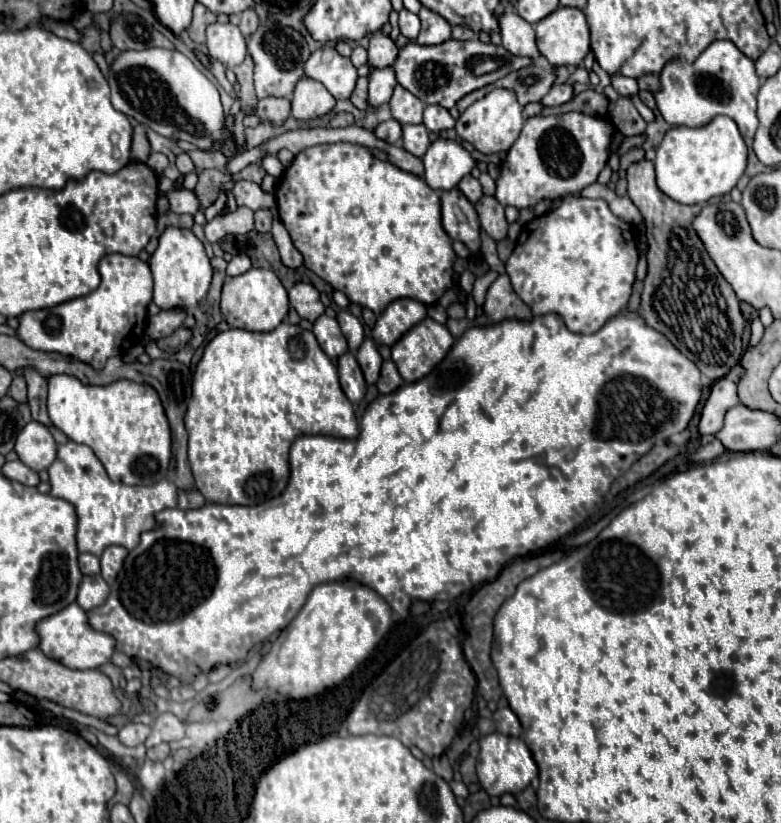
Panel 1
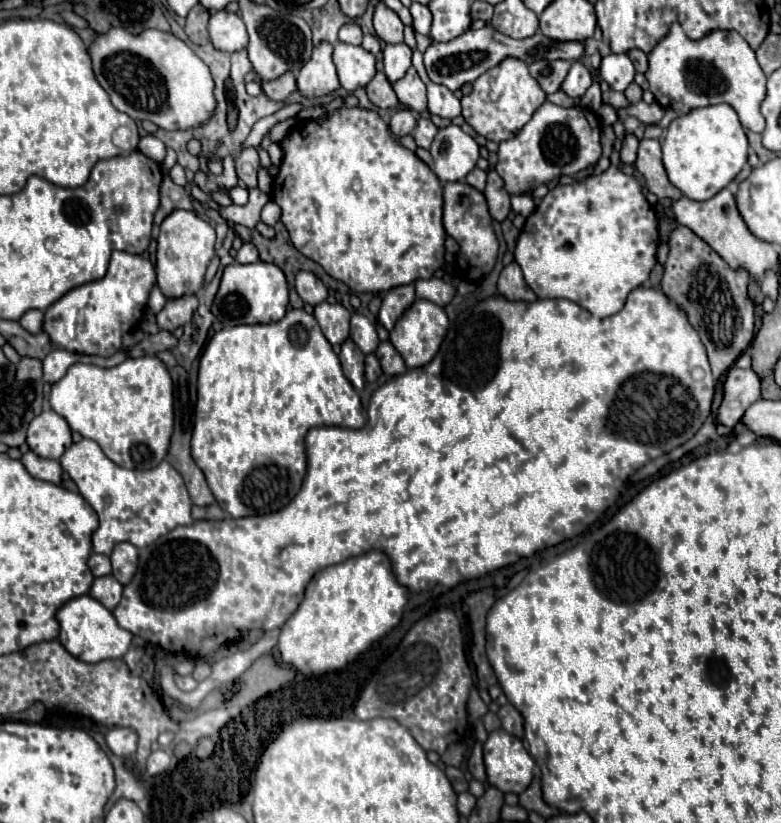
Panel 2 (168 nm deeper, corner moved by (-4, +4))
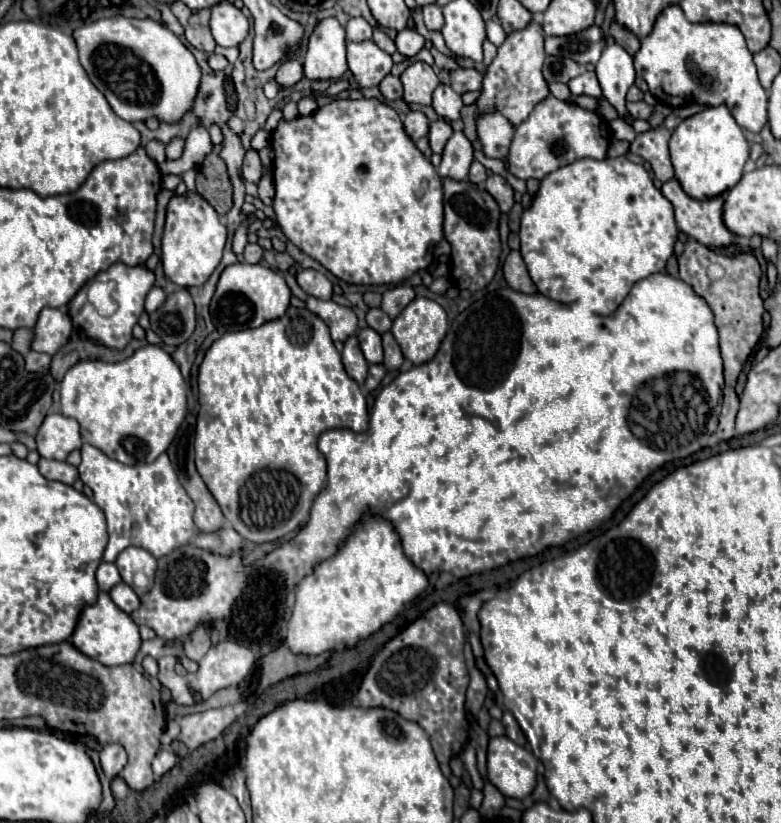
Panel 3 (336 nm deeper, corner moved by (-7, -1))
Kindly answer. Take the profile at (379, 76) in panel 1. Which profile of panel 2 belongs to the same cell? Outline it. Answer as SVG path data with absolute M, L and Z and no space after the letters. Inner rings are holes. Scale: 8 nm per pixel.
M387 45L383 51L383 73L387 75L389 83L397 83L405 71L411 67L411 49L401 45Z

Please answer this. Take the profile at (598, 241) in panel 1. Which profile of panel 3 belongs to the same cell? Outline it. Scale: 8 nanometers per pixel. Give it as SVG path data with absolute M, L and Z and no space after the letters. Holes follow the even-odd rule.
M618 156L618 158L604 158L604 160L594 160L594 158L580 158L568 166L558 168L556 172L544 176L540 180L538 192L530 204L530 208L524 210L522 214L522 222L520 222L520 240L522 240L522 258L528 266L530 278L534 280L534 284L538 286L538 292L558 300L558 302L584 302L590 310L594 310L600 316L610 316L626 298L628 290L632 288L632 284L636 284L642 278L648 278L654 272L664 272L668 258L674 254L674 242L678 238L678 228L674 222L674 210L672 204L662 196L662 192L654 186L648 170L642 164L632 162L626 156Z

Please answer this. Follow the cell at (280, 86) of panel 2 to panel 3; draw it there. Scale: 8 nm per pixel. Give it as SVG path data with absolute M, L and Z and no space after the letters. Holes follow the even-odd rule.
M294 58L280 62L278 72L276 72L276 80L280 86L294 86L296 82L300 82L300 78L304 76L302 72L302 64Z

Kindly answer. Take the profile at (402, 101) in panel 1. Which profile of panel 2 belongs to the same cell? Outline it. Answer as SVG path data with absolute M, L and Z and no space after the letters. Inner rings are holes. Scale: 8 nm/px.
M411 67L401 81L393 85L397 99L401 105L411 109L413 113L425 113L427 111L427 97L425 97L425 85L419 79L415 67Z

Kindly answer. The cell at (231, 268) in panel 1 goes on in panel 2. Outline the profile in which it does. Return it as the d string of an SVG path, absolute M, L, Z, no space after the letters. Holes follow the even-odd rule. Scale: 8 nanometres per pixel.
M243 243L243 247L237 251L237 263L255 263L259 259L259 253L253 243Z

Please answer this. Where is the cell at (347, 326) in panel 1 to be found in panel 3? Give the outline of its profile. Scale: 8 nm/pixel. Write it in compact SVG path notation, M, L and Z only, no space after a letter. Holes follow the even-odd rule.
M364 328L364 330L358 332L358 338L360 338L360 346L362 346L362 352L364 352L366 360L370 364L382 364L384 356L382 356L380 334L372 328Z

